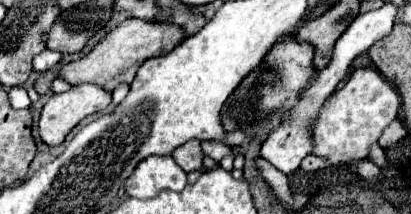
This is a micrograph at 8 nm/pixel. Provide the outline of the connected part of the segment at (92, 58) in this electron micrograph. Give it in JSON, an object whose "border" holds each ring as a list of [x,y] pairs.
{"border":[[[130,18],[124,20],[122,24],[118,24],[100,44],[94,46],[92,52],[88,52],[84,58],[64,64],[60,70],[60,76],[70,82],[70,84],[96,84],[102,86],[106,90],[114,90],[118,84],[122,82],[132,82],[136,70],[140,68],[140,64],[152,56],[162,56],[168,54],[174,46],[178,46],[184,40],[184,30],[180,30],[180,26],[172,26],[172,24],[158,24],[158,22],[146,22],[146,20],[138,20],[138,18]]]}

